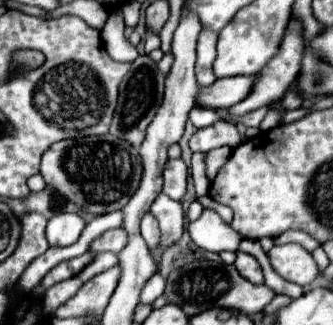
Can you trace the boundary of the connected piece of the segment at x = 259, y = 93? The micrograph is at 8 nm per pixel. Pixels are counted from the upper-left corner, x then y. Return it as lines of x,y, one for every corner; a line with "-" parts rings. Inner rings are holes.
290,19
278,57
274,57
274,61
270,61
270,65
266,65
266,69
258,73
258,81
250,97
246,97
246,101
228,109
230,115
234,117
244,115
258,107
270,105
274,99
280,99
286,93
286,89
294,83
300,71
302,53
304,53
304,45
300,37
300,23
296,19

